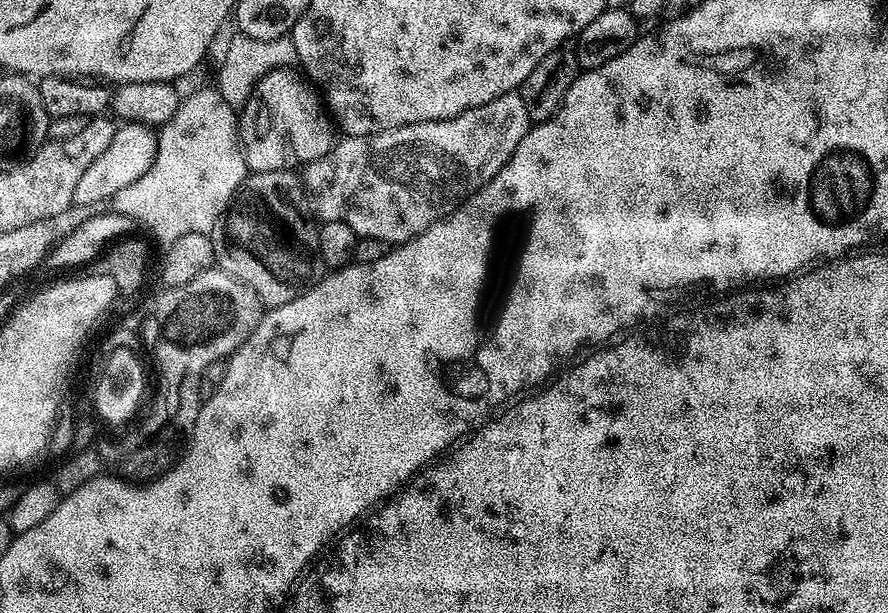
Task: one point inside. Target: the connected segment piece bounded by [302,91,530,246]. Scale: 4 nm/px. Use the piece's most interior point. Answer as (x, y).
(393, 185)

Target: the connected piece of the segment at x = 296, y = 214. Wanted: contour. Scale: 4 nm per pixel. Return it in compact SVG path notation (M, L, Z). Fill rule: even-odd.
M291 171L245 175L223 216L211 232L219 271L228 272L251 290L261 305L275 306L298 298L325 275L320 259L318 228L296 209L288 188L297 187Z

